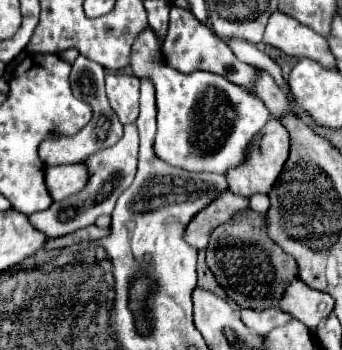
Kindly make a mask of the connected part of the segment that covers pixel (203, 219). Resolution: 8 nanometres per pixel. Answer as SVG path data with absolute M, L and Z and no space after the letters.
M224 190L218 198L210 202L210 206L202 208L186 226L184 240L194 248L204 248L208 242L210 232L214 226L230 220L238 210L244 210L244 198L240 194L232 194L230 190Z

